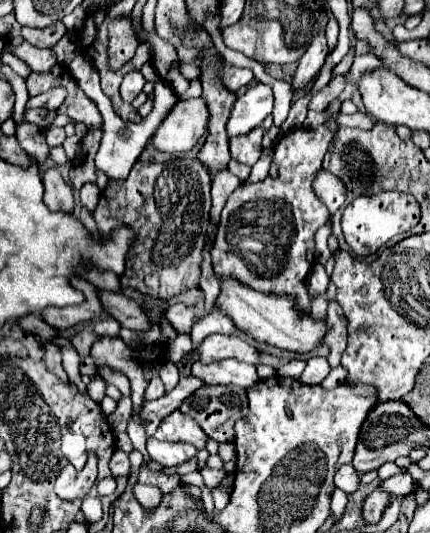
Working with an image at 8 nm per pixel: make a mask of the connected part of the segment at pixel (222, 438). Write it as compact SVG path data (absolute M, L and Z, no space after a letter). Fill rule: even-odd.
M235 384L201 386L183 400L183 414L189 414L205 434L217 442L233 442L233 424L247 416L247 392Z

